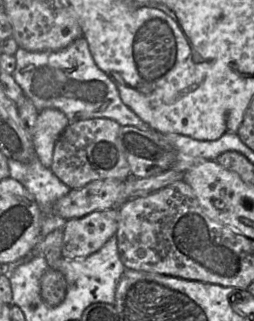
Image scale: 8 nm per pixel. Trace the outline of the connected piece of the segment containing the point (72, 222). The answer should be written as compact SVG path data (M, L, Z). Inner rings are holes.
M118 208L94 211L67 220L62 241L62 258L81 259L97 252L118 229Z

